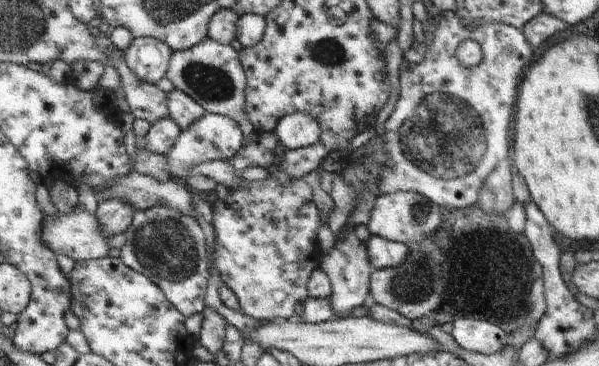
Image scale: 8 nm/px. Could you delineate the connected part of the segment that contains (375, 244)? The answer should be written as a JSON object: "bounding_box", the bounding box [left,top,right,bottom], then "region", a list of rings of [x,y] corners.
{"bounding_box":[364,235,406,271],"region":[[[372,235],[366,243],[364,243],[364,251],[366,251],[366,259],[370,263],[372,269],[380,271],[384,267],[394,267],[398,265],[404,255],[406,255],[406,245],[404,243],[394,243],[390,239],[382,239],[378,235]]]}

